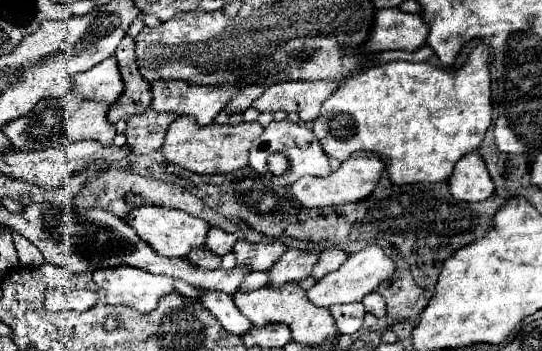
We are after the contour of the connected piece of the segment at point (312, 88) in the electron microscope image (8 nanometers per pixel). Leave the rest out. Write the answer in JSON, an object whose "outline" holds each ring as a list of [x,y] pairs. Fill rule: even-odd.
{"outline":[[[339,79],[327,81],[281,81],[265,87],[253,107],[259,111],[295,111],[303,121],[315,121],[321,103],[339,87]]]}

